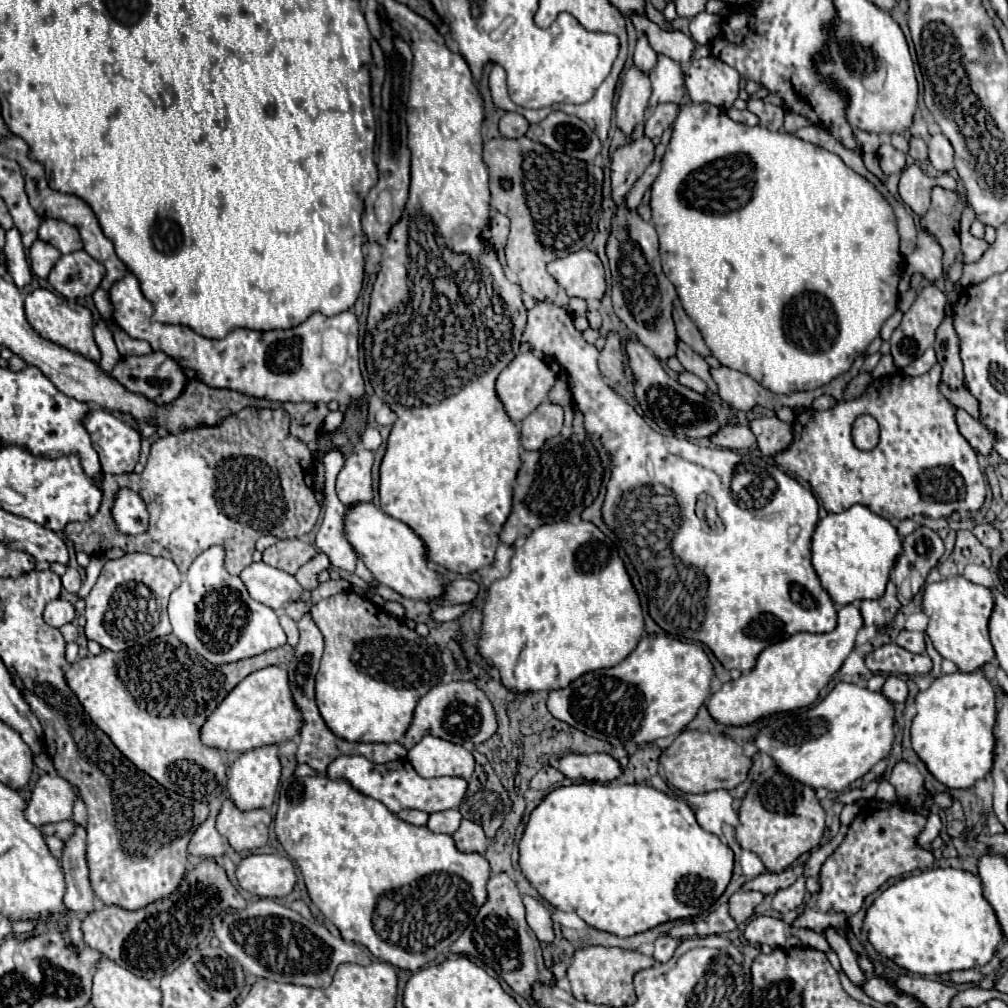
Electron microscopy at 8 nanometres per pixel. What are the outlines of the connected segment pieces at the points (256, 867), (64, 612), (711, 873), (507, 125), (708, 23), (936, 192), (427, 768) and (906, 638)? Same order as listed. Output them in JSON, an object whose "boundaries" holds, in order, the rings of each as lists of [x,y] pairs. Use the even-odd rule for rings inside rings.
{"boundaries":[[[[252,853],[236,867],[236,879],[242,889],[258,897],[286,897],[296,885],[294,865],[282,855]]],[[[64,599],[50,601],[44,609],[44,621],[52,627],[62,627],[66,623],[72,623],[74,619],[76,619],[76,611],[70,601],[64,601]]],[[[574,783],[568,787],[558,787],[554,791],[550,791],[540,805],[530,813],[530,819],[526,823],[526,829],[522,833],[520,839],[520,869],[524,873],[524,877],[532,883],[532,887],[556,909],[560,911],[574,911],[578,913],[578,917],[582,917],[588,925],[600,929],[600,931],[608,931],[614,933],[618,937],[630,937],[636,933],[642,933],[646,929],[652,929],[660,923],[666,921],[676,921],[676,919],[686,919],[686,917],[698,917],[704,911],[708,911],[712,907],[712,903],[724,893],[726,885],[730,883],[732,877],[732,867],[734,867],[734,853],[728,845],[724,845],[716,835],[704,831],[692,809],[678,799],[668,797],[662,791],[656,791],[648,785],[600,785],[600,783]]],[[[506,113],[500,119],[500,133],[504,137],[522,137],[528,131],[528,121],[518,113]]],[[[706,11],[692,17],[690,25],[688,25],[692,39],[700,45],[706,45],[706,41],[710,41],[710,37],[714,37],[714,29],[718,29],[718,21],[720,21],[718,15],[710,15]]],[[[942,187],[932,189],[932,205],[922,217],[922,227],[938,237],[938,243],[944,249],[944,269],[960,257],[960,215],[964,201],[956,191]]],[[[426,735],[408,751],[408,761],[422,777],[456,775],[468,779],[474,773],[474,757],[462,745]]],[[[900,631],[898,637],[896,637],[896,643],[900,647],[904,647],[906,651],[910,653],[926,653],[926,647],[924,647],[924,633],[922,631]]]]}

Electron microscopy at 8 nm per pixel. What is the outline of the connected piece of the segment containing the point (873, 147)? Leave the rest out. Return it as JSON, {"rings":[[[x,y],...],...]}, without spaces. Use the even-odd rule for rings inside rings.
{"rings":[[[854,129],[854,135],[856,135],[856,141],[858,141],[858,145],[862,147],[864,153],[876,153],[878,151],[880,137],[876,133],[866,133],[866,131],[860,131],[860,129]]]}

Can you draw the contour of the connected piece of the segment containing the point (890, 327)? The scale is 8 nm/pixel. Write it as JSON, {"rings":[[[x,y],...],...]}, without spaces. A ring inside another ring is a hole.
{"rings":[[[896,311],[884,325],[882,325],[882,331],[880,331],[880,337],[884,339],[884,341],[888,341],[890,339],[890,335],[892,335],[892,331],[900,325],[900,319],[902,319],[902,311]]]}

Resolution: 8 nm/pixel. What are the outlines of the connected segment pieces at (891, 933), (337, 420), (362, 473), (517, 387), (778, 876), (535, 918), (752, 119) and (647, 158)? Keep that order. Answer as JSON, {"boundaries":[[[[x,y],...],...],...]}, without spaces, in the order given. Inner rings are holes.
{"boundaries":[[[[952,867],[926,869],[884,889],[866,911],[864,931],[880,955],[918,975],[972,969],[976,963],[986,965],[1002,941],[994,909],[982,897],[980,879]]],[[[340,411],[328,413],[326,419],[324,419],[324,423],[322,423],[322,431],[332,433],[332,431],[336,431],[336,429],[340,427],[340,423],[342,423],[342,413],[340,413]]],[[[356,447],[346,457],[344,467],[336,477],[336,495],[346,507],[358,501],[372,499],[370,469],[372,469],[372,451],[364,447]]],[[[530,351],[528,353],[520,353],[512,359],[512,363],[498,375],[496,379],[496,393],[498,393],[498,399],[502,401],[508,417],[518,425],[522,421],[522,417],[530,415],[544,399],[546,399],[546,393],[552,389],[554,385],[554,373],[550,371],[550,367],[534,357]]],[[[794,865],[794,867],[790,867],[788,871],[782,871],[782,873],[762,873],[754,879],[746,881],[742,885],[742,889],[748,889],[748,891],[754,889],[754,891],[760,891],[764,895],[772,895],[778,889],[790,887],[800,875],[802,875],[802,865]]],[[[526,897],[526,915],[528,915],[528,925],[536,933],[538,941],[552,943],[554,941],[554,927],[548,911],[534,899]]],[[[730,109],[728,111],[728,117],[738,121],[738,123],[744,123],[744,125],[758,125],[758,117],[750,111],[740,111],[740,109]]],[[[640,137],[626,145],[620,145],[612,153],[612,199],[622,205],[626,201],[628,191],[632,189],[634,181],[644,173],[648,163],[652,161],[654,145],[648,137]]]]}

